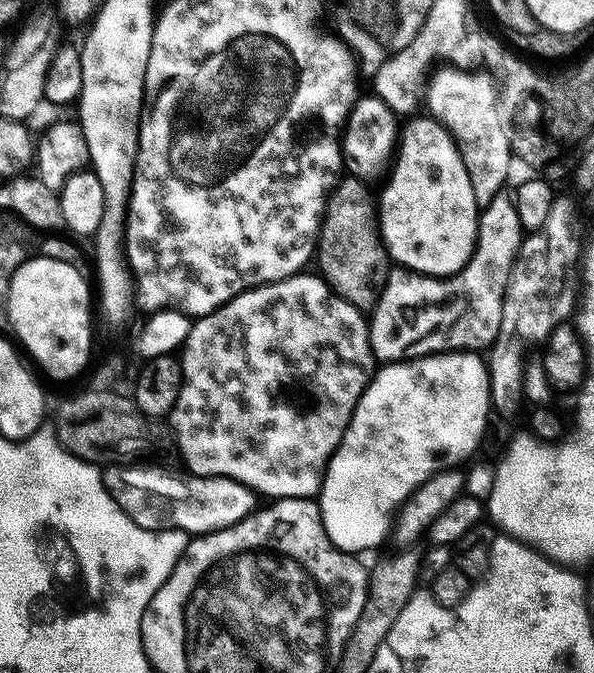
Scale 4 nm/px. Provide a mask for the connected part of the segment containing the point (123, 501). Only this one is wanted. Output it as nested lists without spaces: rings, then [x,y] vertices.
[[[110,464],[103,469],[102,477],[114,502],[143,528],[181,528],[189,534],[217,532],[252,515],[258,504],[257,493],[225,476],[171,476],[160,468],[136,467],[140,466]]]

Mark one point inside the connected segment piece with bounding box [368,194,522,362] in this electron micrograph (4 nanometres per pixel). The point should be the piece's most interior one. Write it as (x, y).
(415, 316)

